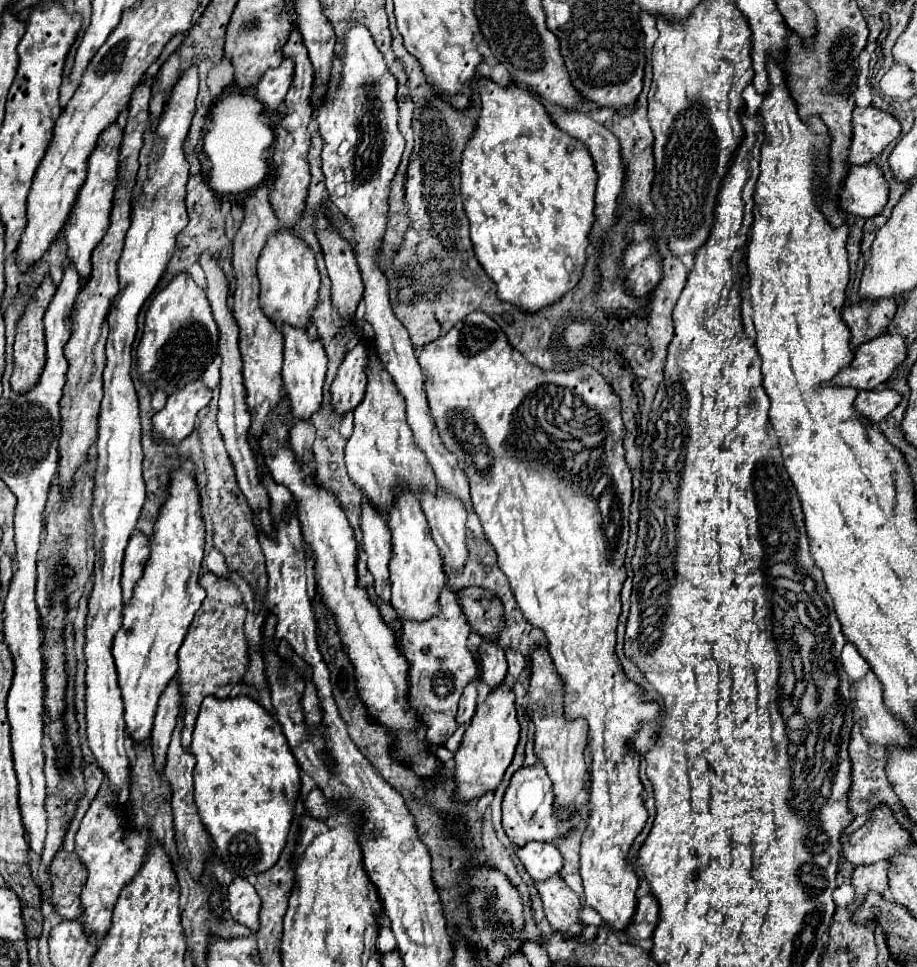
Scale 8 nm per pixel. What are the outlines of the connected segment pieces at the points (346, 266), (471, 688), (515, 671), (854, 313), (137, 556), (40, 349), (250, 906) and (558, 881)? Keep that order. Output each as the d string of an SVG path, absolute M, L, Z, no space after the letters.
M318 215L316 229L318 229L318 239L320 239L320 245L322 245L322 251L324 251L328 275L330 275L330 281L332 281L332 305L336 307L336 311L338 311L340 319L346 323L346 327L350 327L356 321L356 307L358 307L358 303L362 299L362 293L364 293L364 283L362 283L360 267L356 263L356 255L354 255L350 243L346 243L336 231L330 229L324 215Z
M478 681L468 683L462 697L460 697L460 707L458 707L458 715L456 715L458 723L470 721L476 711L476 685L478 685Z
M506 649L506 661L508 661L508 673L516 679L520 673L522 673L522 669L526 667L526 661L524 661L524 657L516 651L516 649Z
M894 299L868 301L868 303L860 303L860 305L844 309L842 319L852 333L850 347L856 349L862 343L872 341L878 335L882 335L886 325L892 321L894 313L896 313Z
M134 533L128 547L126 547L124 565L122 565L124 603L128 603L128 599L132 599L132 591L144 571L144 563L148 561L148 555L150 555L150 539L142 533Z
M46 277L42 281L42 285L38 287L38 291L34 293L34 301L28 305L24 317L18 323L16 341L14 341L14 375L10 379L12 391L16 395L28 393L28 389L32 389L40 381L40 371L44 369L44 363L46 363L46 343L44 343L44 323L42 321L44 321L44 311L48 309L48 303L52 301L54 293L56 293L56 287L54 287L52 279Z
M234 877L228 887L228 909L232 917L250 927L252 931L258 929L258 911L260 911L260 897L256 895L252 883L246 877Z
M552 875L552 879L544 879L544 883L536 883L540 893L544 915L550 921L554 931L562 931L568 937L576 937L582 931L582 921L578 919L580 901L576 893L566 885L560 875Z

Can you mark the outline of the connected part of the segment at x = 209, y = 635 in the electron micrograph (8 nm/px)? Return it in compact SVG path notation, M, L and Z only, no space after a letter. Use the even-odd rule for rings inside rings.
M206 573L200 577L200 585L206 591L206 599L196 613L192 627L178 651L178 673L176 681L180 687L180 711L184 719L182 727L182 743L184 749L190 749L194 723L202 705L202 699L208 695L214 697L228 697L232 687L242 679L248 665L248 647L244 637L244 617L246 607L242 601L242 595L238 587L226 579L218 577L214 573Z

